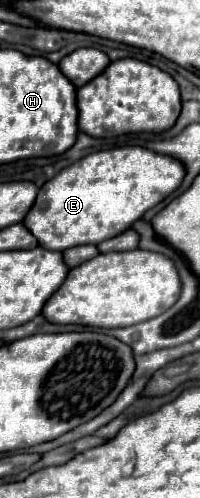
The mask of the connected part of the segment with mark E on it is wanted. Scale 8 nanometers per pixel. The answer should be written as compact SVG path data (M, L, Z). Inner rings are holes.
M115 147L95 151L59 171L51 181L47 181L39 189L35 205L23 219L23 225L27 225L31 233L35 233L39 245L45 249L63 251L77 245L97 245L105 239L111 239L127 231L145 211L149 211L157 203L161 203L167 195L171 195L181 185L181 181L183 181L183 165L173 157L163 157L143 147Z

